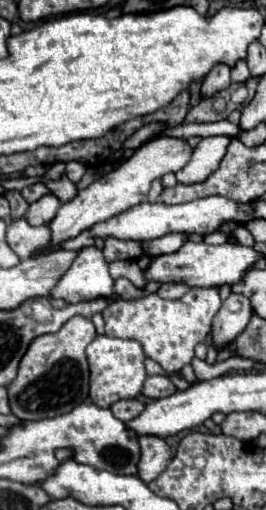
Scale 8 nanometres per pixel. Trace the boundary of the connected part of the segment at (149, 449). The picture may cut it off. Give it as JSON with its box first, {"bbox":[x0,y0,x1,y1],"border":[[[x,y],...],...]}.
{"bbox":[137,436,171,484],"border":[[[141,436],[139,446],[141,446],[141,458],[137,464],[137,476],[145,484],[149,484],[167,468],[171,460],[171,450],[167,442],[157,436]]]}

